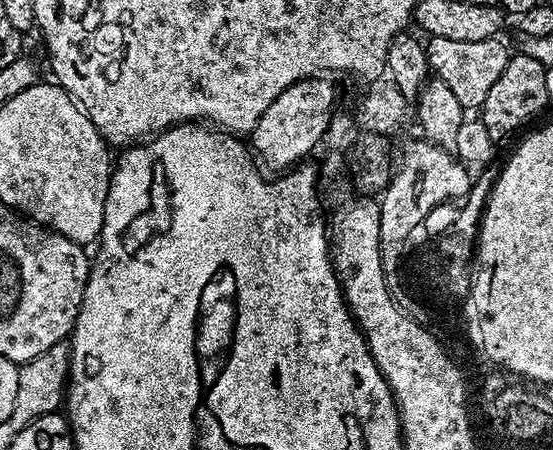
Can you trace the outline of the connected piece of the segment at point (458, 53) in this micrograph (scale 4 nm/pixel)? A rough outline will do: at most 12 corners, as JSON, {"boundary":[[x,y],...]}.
{"boundary":[[433,37],[431,72],[479,110],[510,50],[500,39]]}

